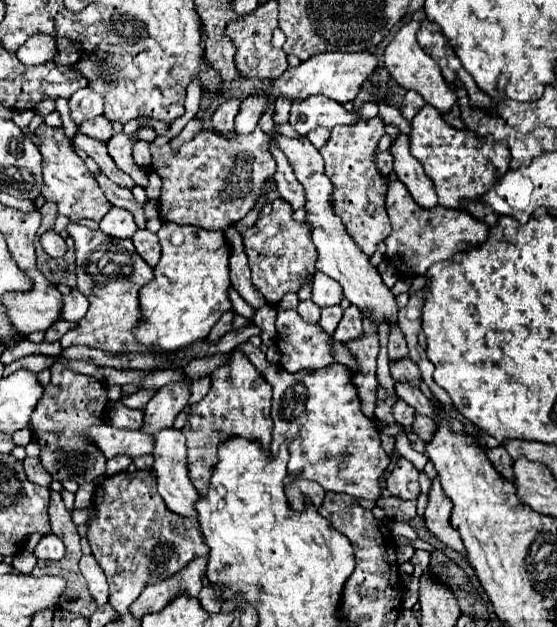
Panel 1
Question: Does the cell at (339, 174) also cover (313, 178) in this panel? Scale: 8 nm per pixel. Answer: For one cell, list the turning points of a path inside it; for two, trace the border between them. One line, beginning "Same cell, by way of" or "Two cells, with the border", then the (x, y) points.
Two cells, with the border (319, 150), (322, 160), (324, 160), (325, 175), (327, 175), (332, 183), (331, 205), (333, 211), (341, 218), (346, 232), (363, 250)

